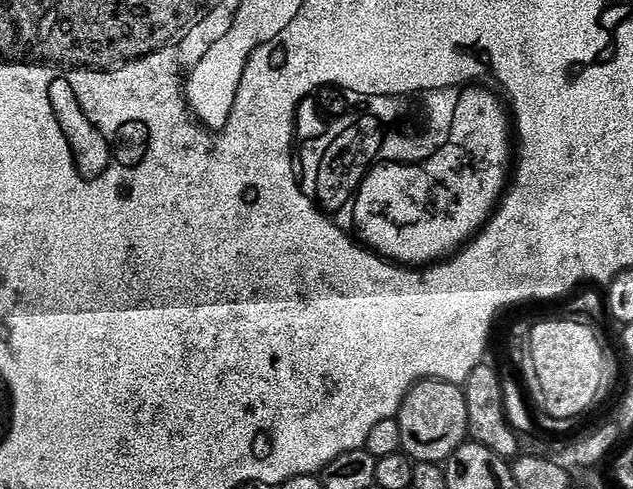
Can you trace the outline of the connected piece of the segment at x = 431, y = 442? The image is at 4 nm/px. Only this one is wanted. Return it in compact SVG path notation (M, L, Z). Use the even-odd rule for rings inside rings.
M446 381L417 382L401 403L396 421L399 423L402 450L414 462L432 461L444 463L448 461L460 445L466 444L469 437L469 420L467 419L467 403L465 391L461 385L452 385Z

